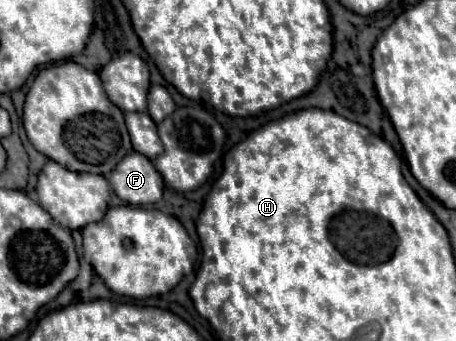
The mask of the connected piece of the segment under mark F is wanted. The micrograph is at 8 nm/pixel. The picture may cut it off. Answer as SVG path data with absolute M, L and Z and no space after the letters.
M139 152L127 154L107 180L115 194L135 206L155 204L163 196L163 178L151 164L151 160Z

